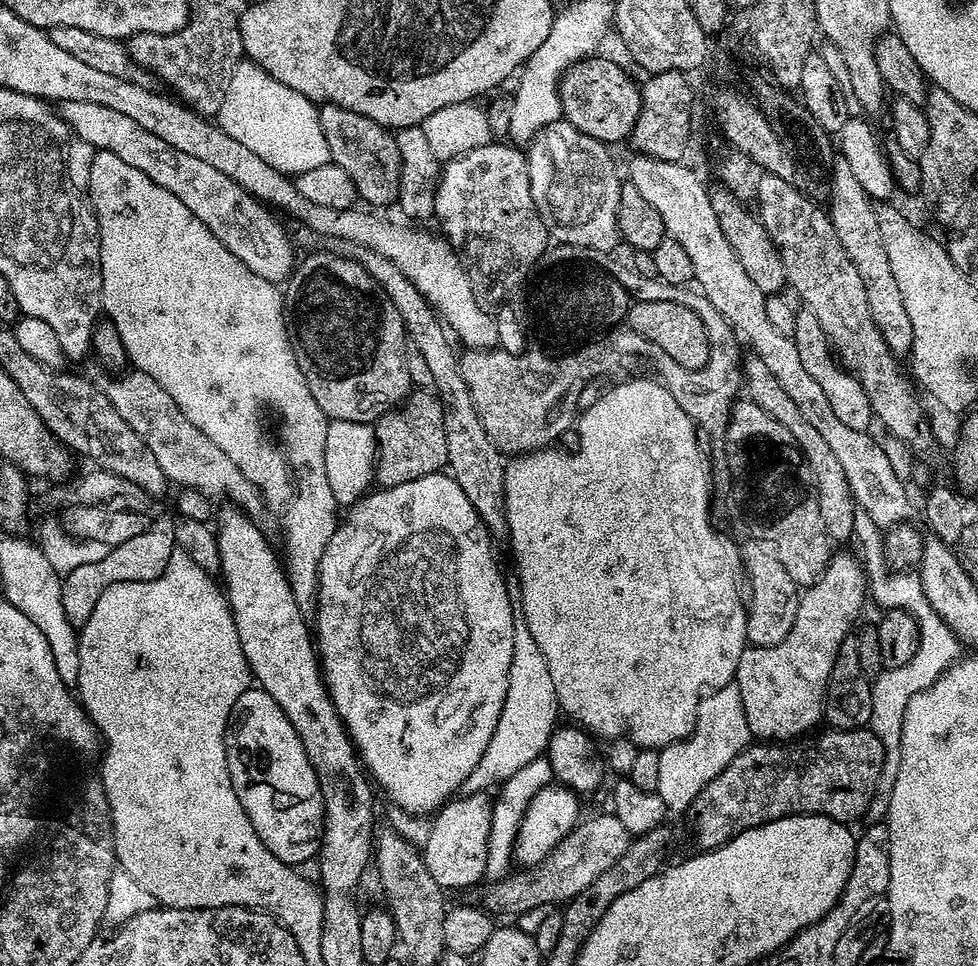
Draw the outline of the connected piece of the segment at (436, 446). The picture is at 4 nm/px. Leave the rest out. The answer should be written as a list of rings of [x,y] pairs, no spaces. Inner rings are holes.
[[[435,391],[408,393],[407,400],[395,410],[383,417],[382,423],[375,429],[376,458],[374,461],[374,480],[380,488],[402,486],[402,482],[410,482],[414,478],[422,478],[426,474],[441,471],[447,465],[448,451],[446,450],[446,434],[444,429],[444,401]]]

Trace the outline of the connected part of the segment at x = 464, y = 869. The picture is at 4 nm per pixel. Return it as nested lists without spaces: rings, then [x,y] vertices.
[[[488,792],[469,793],[450,800],[433,817],[429,836],[422,845],[422,859],[427,872],[441,888],[466,888],[481,878],[486,854],[490,852],[493,803]]]

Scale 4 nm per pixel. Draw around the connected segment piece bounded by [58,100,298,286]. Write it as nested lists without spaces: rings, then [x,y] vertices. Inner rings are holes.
[[[63,101],[59,105],[58,114],[70,125],[93,150],[118,154],[126,166],[134,166],[150,178],[162,190],[174,194],[186,210],[198,218],[258,278],[266,278],[272,284],[283,285],[291,277],[298,256],[292,253],[292,244],[284,233],[284,228],[271,216],[265,205],[255,200],[250,193],[234,178],[226,178],[222,170],[214,170],[207,162],[193,158],[191,154],[182,154],[182,150],[174,150],[170,142],[162,142],[158,134],[150,134],[150,130],[142,130],[138,122],[126,118],[126,114],[118,114],[118,110],[110,110],[110,106],[98,106],[98,102]]]

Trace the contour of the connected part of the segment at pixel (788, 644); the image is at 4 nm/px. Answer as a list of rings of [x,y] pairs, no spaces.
[[[833,555],[829,559],[828,566],[824,570],[824,575],[816,581],[815,584],[807,585],[803,589],[804,597],[798,600],[796,604],[796,617],[794,618],[794,626],[790,626],[790,634],[786,634],[786,638],[782,642],[778,642],[778,646],[770,646],[769,648],[753,648],[745,647],[742,658],[738,658],[738,670],[736,671],[735,684],[738,686],[738,694],[742,696],[742,710],[746,714],[746,722],[748,723],[749,733],[757,741],[760,742],[791,742],[805,734],[811,733],[817,727],[816,723],[821,723],[824,714],[824,697],[828,694],[828,679],[834,670],[834,662],[836,655],[840,653],[841,646],[849,639],[848,631],[856,624],[856,619],[860,616],[860,611],[864,608],[864,596],[866,600],[866,573],[862,567],[861,561],[855,556],[836,556]]]

